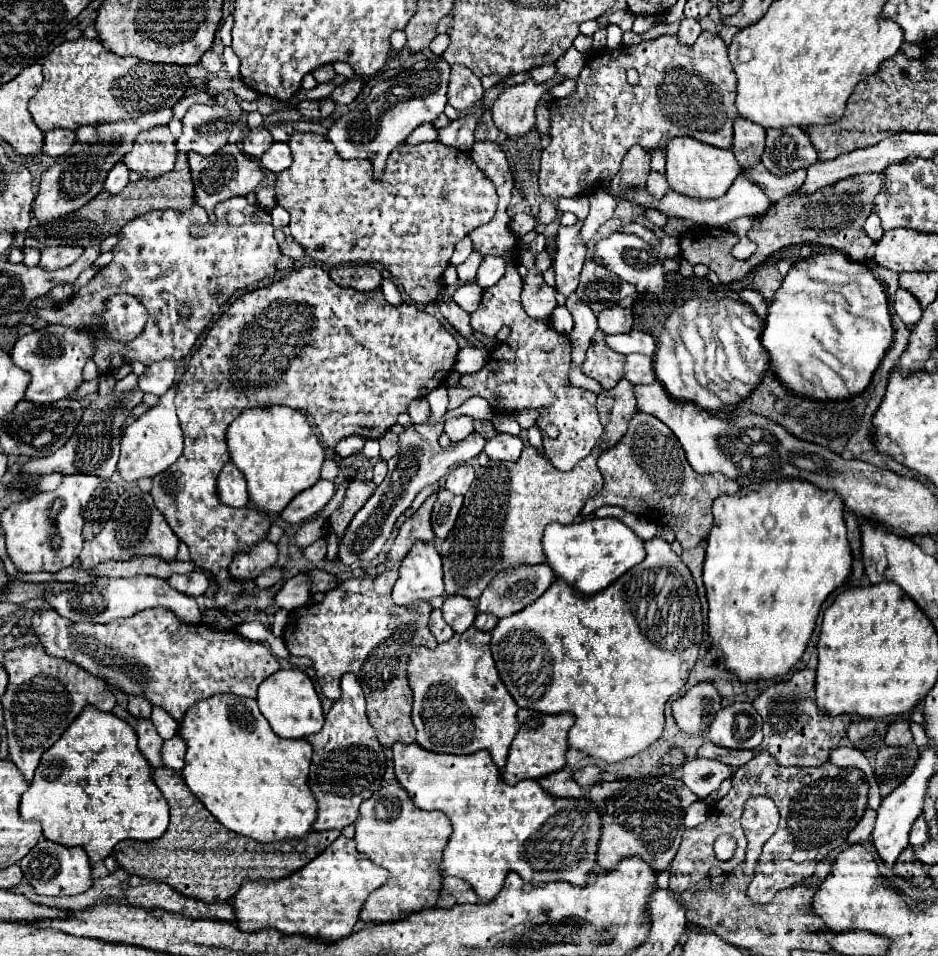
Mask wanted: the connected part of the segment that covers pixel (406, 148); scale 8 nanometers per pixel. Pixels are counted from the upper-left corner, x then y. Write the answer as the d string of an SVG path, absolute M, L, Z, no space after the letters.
M296 133L288 141L288 145L292 149L292 159L294 161L288 167L288 171L282 171L282 173L276 175L276 185L274 187L276 187L278 205L282 205L290 213L290 233L292 233L294 241L304 247L306 255L310 255L312 259L318 259L318 261L322 261L326 265L344 265L344 263L352 263L352 261L368 261L368 263L378 261L394 277L394 281L398 281L404 287L404 291L412 297L414 303L428 305L428 303L432 303L436 299L436 295L442 291L438 281L442 279L442 273L450 263L454 245L462 237L466 237L472 229L488 223L492 219L492 215L496 213L498 195L496 195L496 189L492 187L490 179L486 179L486 175L482 175L482 171L478 171L478 167L472 163L468 153L456 151L454 147L442 147L440 143L420 143L420 145L400 143L400 147L396 147L396 151L392 151L392 155L388 157L382 183L376 183L372 179L372 163L368 163L366 159L348 159L348 161L340 159L338 153L334 151L334 145L328 139L324 139L324 137L316 135L316 133Z

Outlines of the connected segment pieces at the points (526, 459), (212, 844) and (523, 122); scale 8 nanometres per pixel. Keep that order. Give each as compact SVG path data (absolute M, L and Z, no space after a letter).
M526 447L516 463L510 461L488 461L476 471L476 479L468 493L464 495L464 505L452 527L452 533L442 541L442 563L444 563L444 585L448 595L464 595L468 599L478 599L494 579L496 573L516 567L520 563L544 563L546 555L542 549L542 533L546 525L558 521L562 525L574 523L580 515L582 503L598 495L602 489L602 475L596 467L596 447L586 455L574 469L562 473L556 471L534 447Z
M160 767L154 769L154 783L164 793L170 805L170 827L154 841L120 841L114 847L118 865L130 875L166 883L186 897L204 903L230 901L244 881L280 881L306 867L318 857L340 833L338 831L312 831L308 839L286 839L284 843L256 843L228 831L216 823L214 815L192 795L180 773Z
M532 79L520 85L506 87L502 95L492 105L492 119L494 125L504 131L508 137L524 137L536 123L536 103L542 97L542 91L552 87L554 83L538 85Z

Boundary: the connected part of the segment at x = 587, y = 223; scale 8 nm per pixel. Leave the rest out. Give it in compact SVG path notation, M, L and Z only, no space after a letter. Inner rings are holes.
M602 187L594 189L588 195L588 199L590 199L592 213L582 223L582 241L584 243L588 243L592 239L592 235L598 231L600 225L604 225L608 219L612 219L614 209L616 209L616 199L612 199L612 195L608 191L604 191Z

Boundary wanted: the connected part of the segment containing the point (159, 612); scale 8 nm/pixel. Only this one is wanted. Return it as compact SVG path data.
M154 607L140 611L126 619L110 621L108 625L98 623L70 623L68 619L60 617L54 609L38 611L32 617L30 627L34 629L40 645L46 649L48 655L62 657L78 667L86 669L92 675L100 675L108 685L114 685L118 691L126 695L140 695L148 703L162 707L168 711L178 723L182 723L188 709L192 709L198 701L208 699L216 693L232 693L240 697L256 699L258 685L280 669L278 659L270 653L270 649L258 641L242 639L242 635L234 631L220 631L206 623L186 623L176 619L170 609Z

